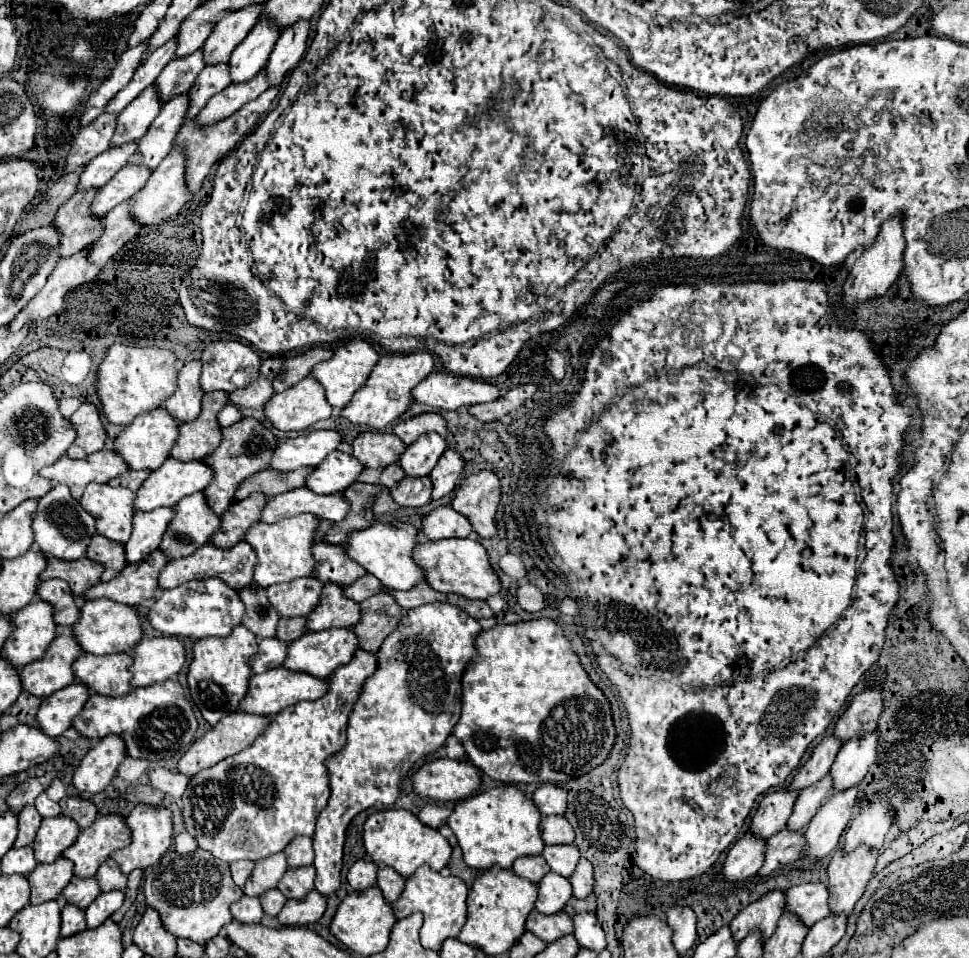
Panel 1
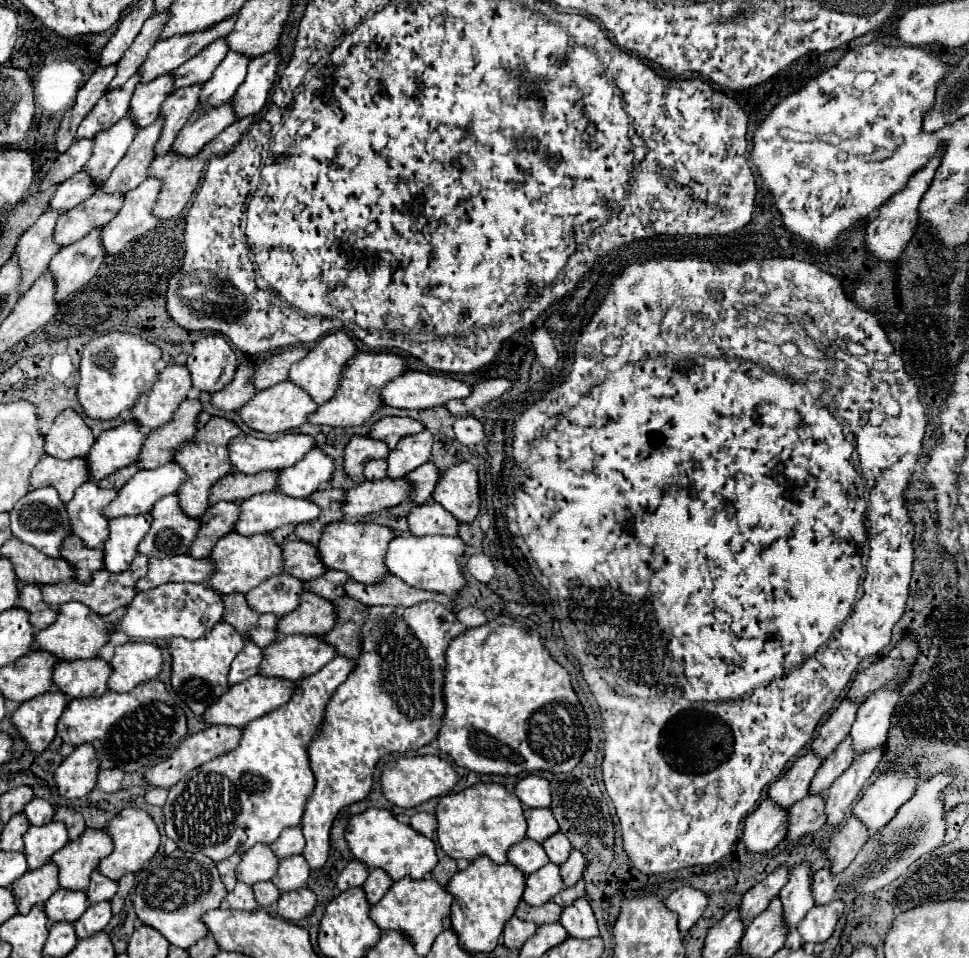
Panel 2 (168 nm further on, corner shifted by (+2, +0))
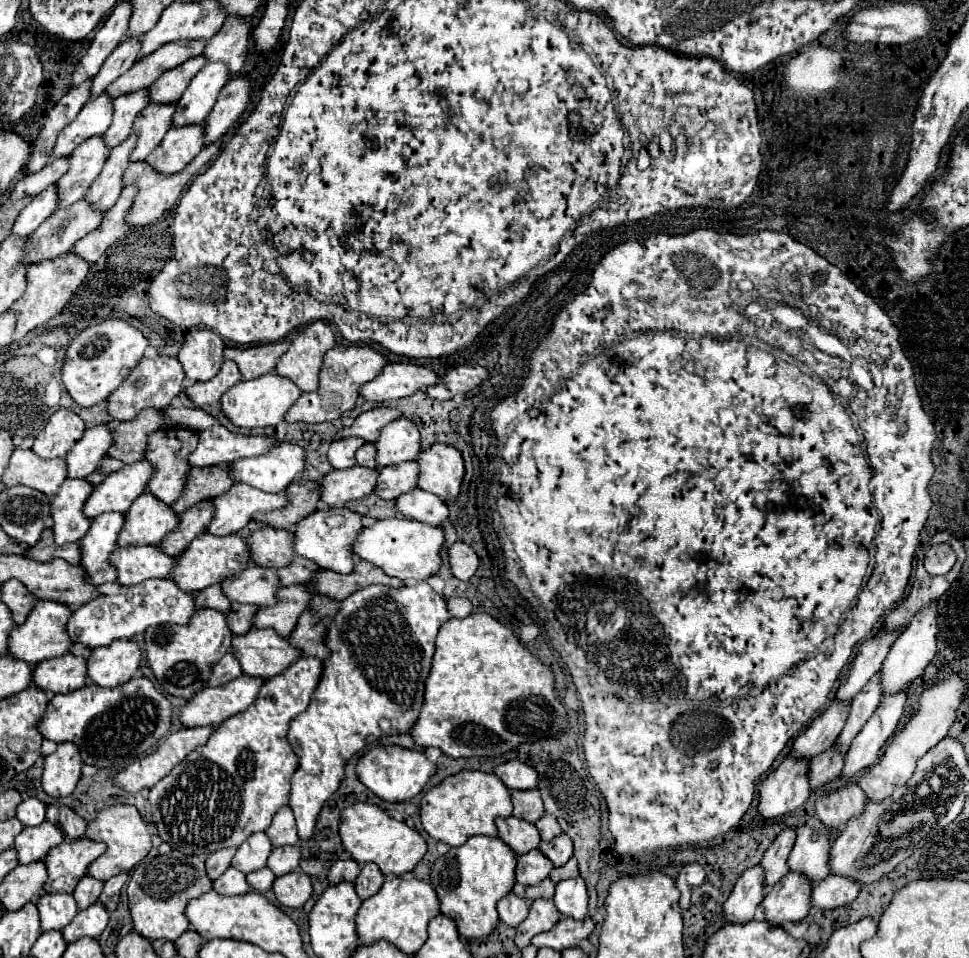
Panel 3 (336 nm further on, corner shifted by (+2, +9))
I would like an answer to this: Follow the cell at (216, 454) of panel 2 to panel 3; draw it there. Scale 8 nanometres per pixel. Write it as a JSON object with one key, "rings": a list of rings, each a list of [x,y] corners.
{"rings":[[[168,427],[168,429],[160,429],[160,431],[154,431],[150,437],[148,437],[148,443],[146,443],[146,451],[144,451],[144,461],[152,463],[152,467],[156,467],[152,479],[148,481],[148,493],[156,495],[158,499],[162,499],[164,503],[174,503],[180,495],[182,495],[182,489],[184,489],[184,483],[186,483],[186,475],[190,471],[190,465],[188,465],[188,455],[190,451],[196,447],[198,439],[196,439],[196,433],[190,431],[190,429],[182,429],[182,427]]]}

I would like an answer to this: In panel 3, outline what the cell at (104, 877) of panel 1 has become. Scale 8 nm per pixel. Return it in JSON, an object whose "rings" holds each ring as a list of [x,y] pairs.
{"rings":[[[84,875],[84,877],[80,879],[80,883],[76,885],[74,893],[72,893],[74,899],[76,899],[78,909],[86,909],[86,907],[90,907],[92,903],[96,903],[98,895],[102,893],[102,887],[104,887],[102,881],[96,881],[96,879],[92,879],[90,875]]]}

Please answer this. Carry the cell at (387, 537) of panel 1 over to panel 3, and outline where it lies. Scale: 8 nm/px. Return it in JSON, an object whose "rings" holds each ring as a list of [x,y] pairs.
{"rings":[[[322,507],[312,515],[300,519],[300,523],[294,527],[292,549],[296,555],[314,561],[320,569],[348,573],[354,567],[354,555],[350,549],[360,529],[362,529],[362,517],[358,513],[346,507]]]}

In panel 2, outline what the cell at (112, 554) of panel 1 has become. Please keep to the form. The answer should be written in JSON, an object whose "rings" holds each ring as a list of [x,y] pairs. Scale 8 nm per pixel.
{"rings":[[[70,534],[62,544],[62,558],[74,564],[78,572],[78,582],[90,582],[92,572],[104,568],[102,550],[88,548],[76,534]]]}

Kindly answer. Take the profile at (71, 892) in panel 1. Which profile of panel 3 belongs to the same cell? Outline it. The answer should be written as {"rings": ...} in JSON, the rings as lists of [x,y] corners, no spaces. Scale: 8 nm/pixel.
{"rings":[[[46,893],[38,901],[38,913],[42,931],[60,931],[74,919],[78,907],[68,893]]]}

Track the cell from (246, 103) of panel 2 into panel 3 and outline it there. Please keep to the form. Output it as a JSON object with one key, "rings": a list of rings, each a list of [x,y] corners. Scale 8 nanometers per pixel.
{"rings":[[[236,77],[226,83],[226,87],[220,91],[218,101],[212,107],[212,113],[204,123],[204,145],[216,143],[228,131],[228,127],[246,109],[250,93],[252,93],[252,83],[246,77]]]}

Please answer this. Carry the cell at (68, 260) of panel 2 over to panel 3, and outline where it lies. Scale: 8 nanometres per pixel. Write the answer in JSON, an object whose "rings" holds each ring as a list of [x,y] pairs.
{"rings":[[[72,253],[52,259],[52,261],[42,261],[38,265],[30,265],[26,273],[26,291],[16,303],[8,309],[10,313],[16,315],[16,331],[14,331],[14,341],[20,341],[28,331],[36,329],[38,325],[48,323],[56,313],[62,311],[62,307],[68,303],[72,293],[80,287],[88,273],[88,263]]]}

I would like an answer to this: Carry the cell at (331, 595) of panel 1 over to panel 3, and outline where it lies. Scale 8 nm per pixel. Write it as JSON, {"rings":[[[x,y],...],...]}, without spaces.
{"rings":[[[304,585],[280,587],[276,593],[276,605],[260,607],[252,619],[252,625],[258,629],[274,629],[280,637],[288,637],[296,627],[300,613],[308,607],[312,595]]]}

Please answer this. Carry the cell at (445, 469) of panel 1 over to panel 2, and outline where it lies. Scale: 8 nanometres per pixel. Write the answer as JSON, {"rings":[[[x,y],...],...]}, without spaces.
{"rings":[[[426,462],[420,468],[416,468],[414,472],[410,472],[406,478],[416,488],[410,500],[414,504],[430,504],[432,502],[432,492],[436,488],[438,480],[440,480],[440,470],[432,462]]]}

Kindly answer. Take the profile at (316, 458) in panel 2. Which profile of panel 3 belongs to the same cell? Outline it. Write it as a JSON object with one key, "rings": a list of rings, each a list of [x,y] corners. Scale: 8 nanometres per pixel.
{"rings":[[[278,443],[264,455],[240,459],[228,465],[234,481],[258,487],[266,493],[282,493],[302,475],[304,467],[304,451],[296,443]]]}

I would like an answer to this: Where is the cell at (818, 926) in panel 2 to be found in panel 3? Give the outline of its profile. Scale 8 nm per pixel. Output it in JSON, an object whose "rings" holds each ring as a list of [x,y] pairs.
{"rings":[[[828,875],[812,891],[812,907],[816,909],[834,909],[848,905],[856,899],[862,883],[842,875]]]}

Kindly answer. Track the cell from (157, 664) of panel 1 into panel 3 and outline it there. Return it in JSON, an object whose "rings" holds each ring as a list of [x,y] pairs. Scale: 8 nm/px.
{"rings":[[[116,641],[110,647],[100,647],[92,651],[88,657],[88,679],[100,687],[116,687],[126,681],[136,673],[138,665],[142,661],[142,649],[134,641]]]}

